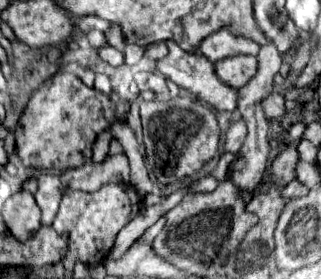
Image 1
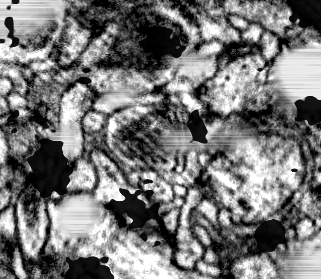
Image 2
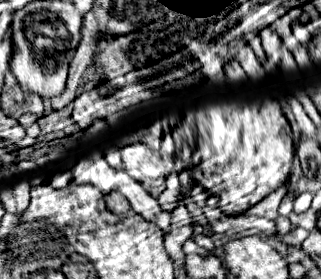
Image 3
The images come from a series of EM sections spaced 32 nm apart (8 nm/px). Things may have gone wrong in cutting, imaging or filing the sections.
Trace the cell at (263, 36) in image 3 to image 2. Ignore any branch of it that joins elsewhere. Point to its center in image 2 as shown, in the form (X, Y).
(251, 36)

